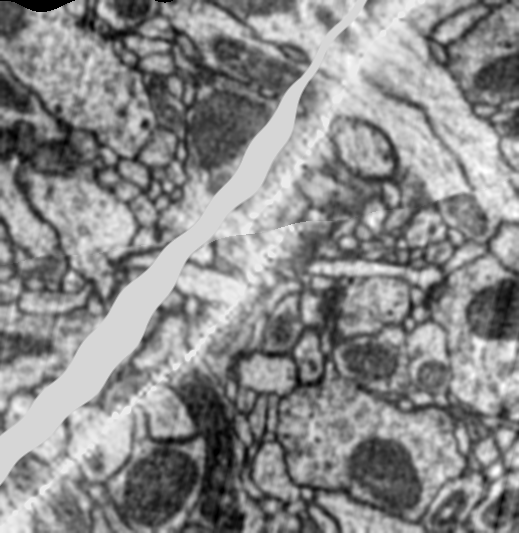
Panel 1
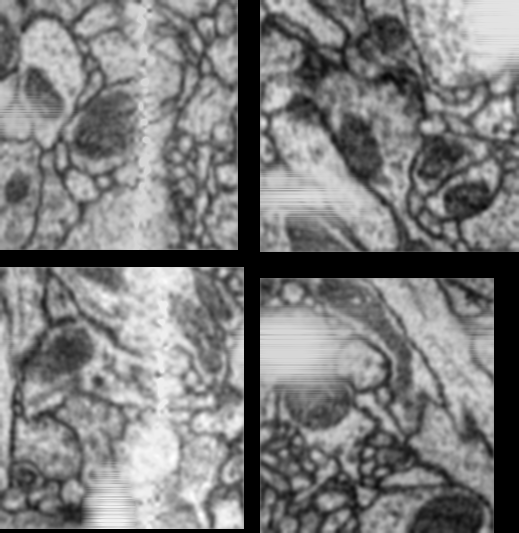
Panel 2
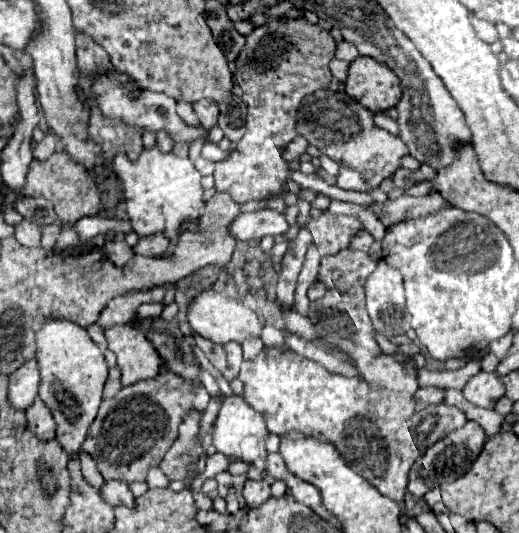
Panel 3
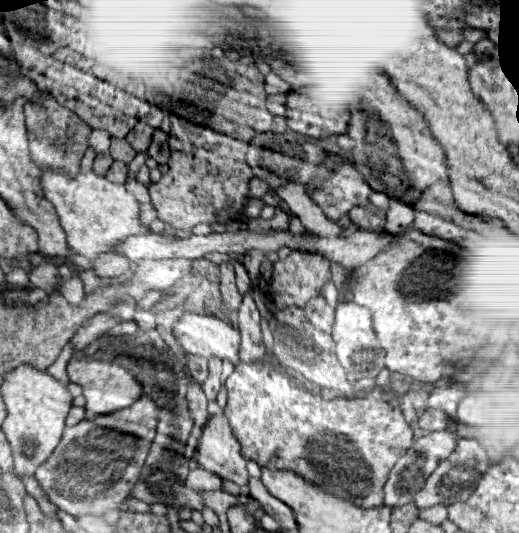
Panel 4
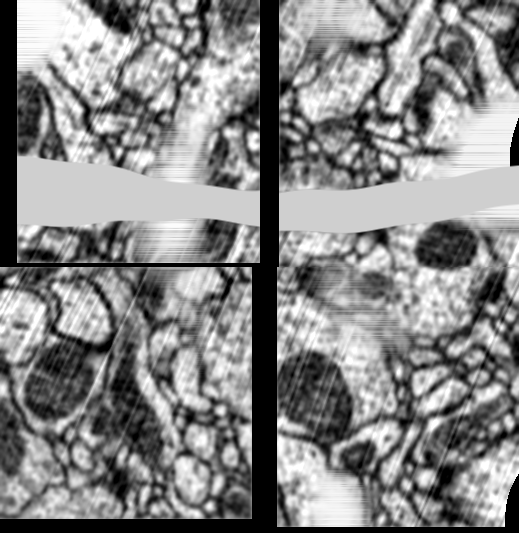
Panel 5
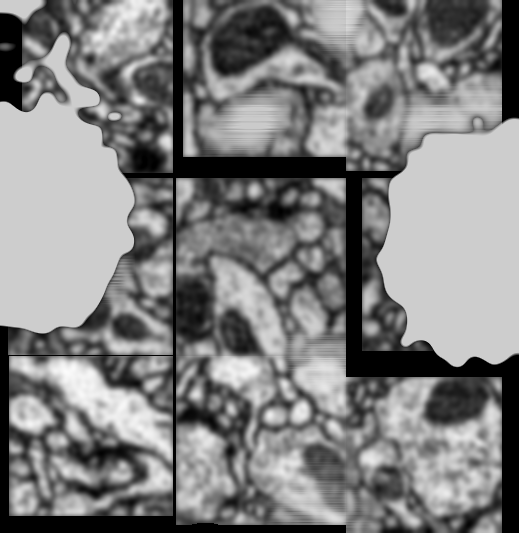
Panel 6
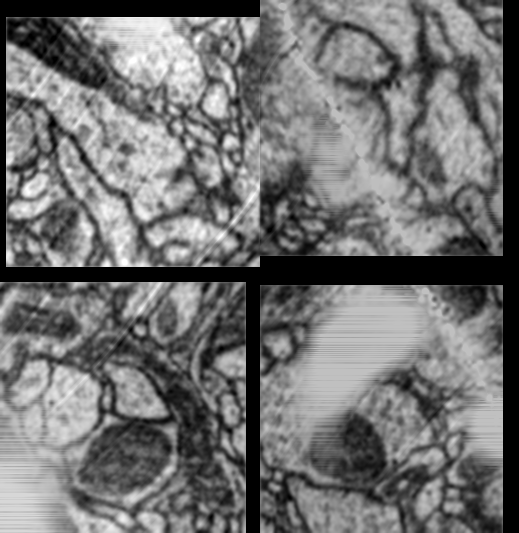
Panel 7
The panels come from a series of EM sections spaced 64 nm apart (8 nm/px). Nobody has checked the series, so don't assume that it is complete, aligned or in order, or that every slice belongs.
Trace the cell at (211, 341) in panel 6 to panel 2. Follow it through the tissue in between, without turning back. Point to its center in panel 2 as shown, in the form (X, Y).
(0, 94)

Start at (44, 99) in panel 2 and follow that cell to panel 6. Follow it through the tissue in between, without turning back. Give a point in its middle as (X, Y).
(249, 320)

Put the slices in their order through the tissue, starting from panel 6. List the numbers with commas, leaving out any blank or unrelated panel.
6, 2, 3, 4, 1, 7, 5

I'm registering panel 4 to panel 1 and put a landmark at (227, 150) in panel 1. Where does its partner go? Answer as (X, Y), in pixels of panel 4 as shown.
(204, 123)

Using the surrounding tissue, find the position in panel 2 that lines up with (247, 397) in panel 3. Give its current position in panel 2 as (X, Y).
(219, 77)

